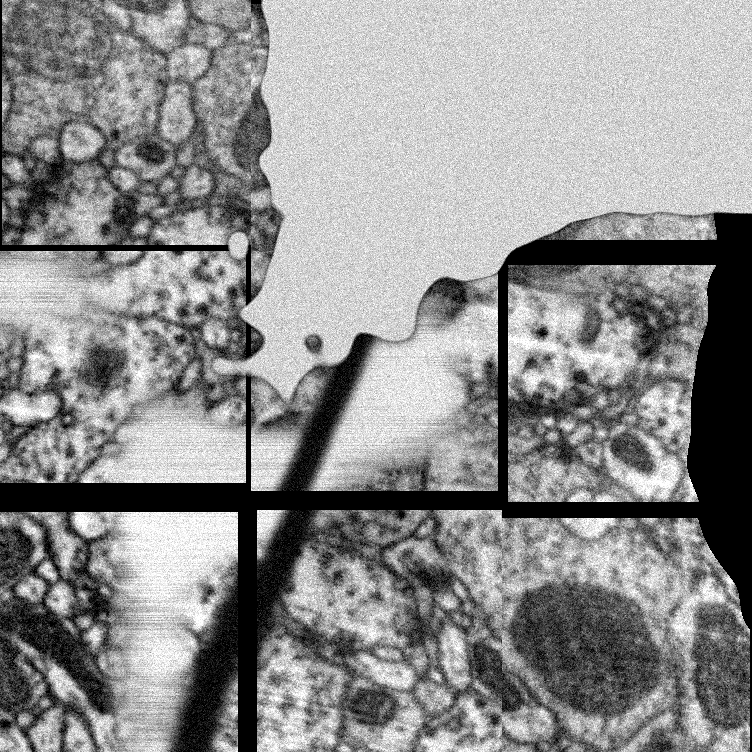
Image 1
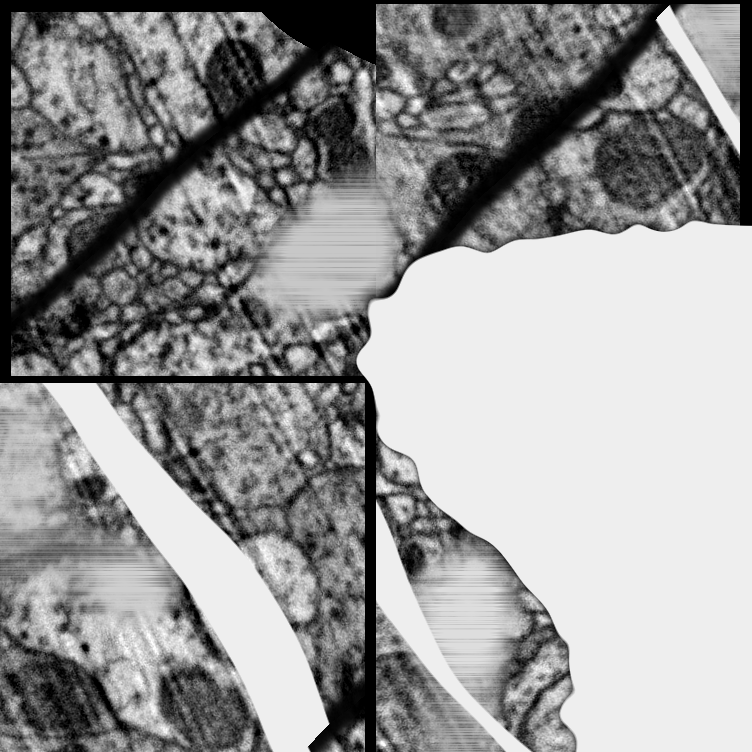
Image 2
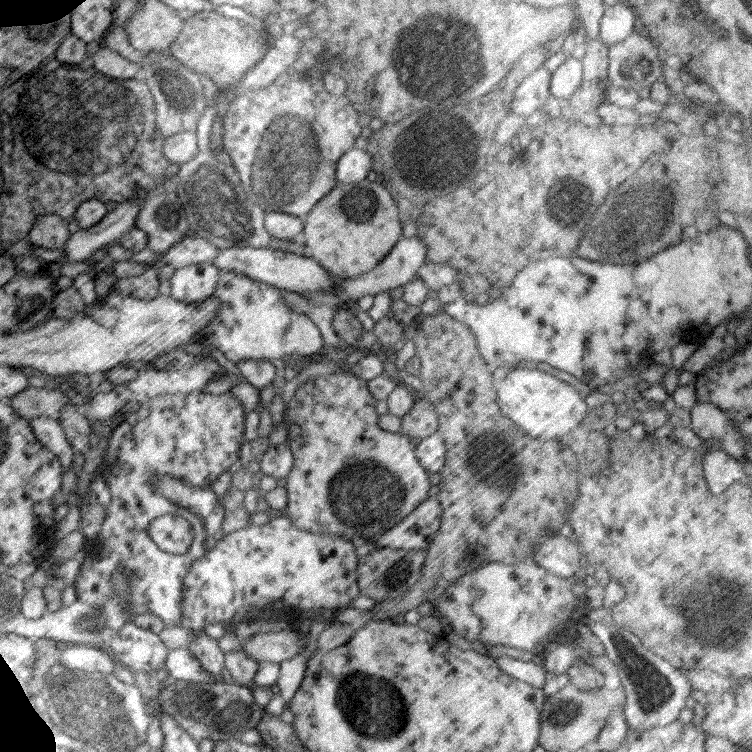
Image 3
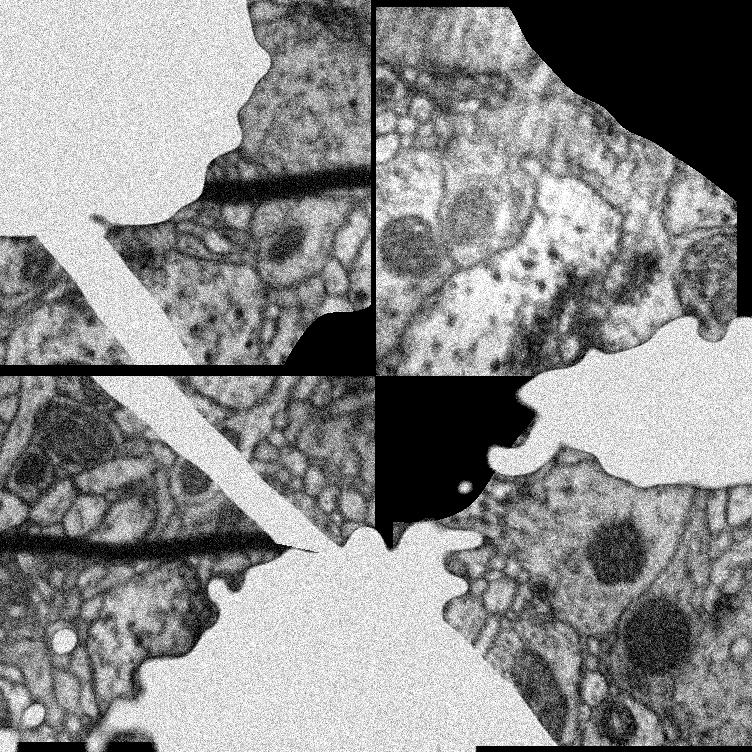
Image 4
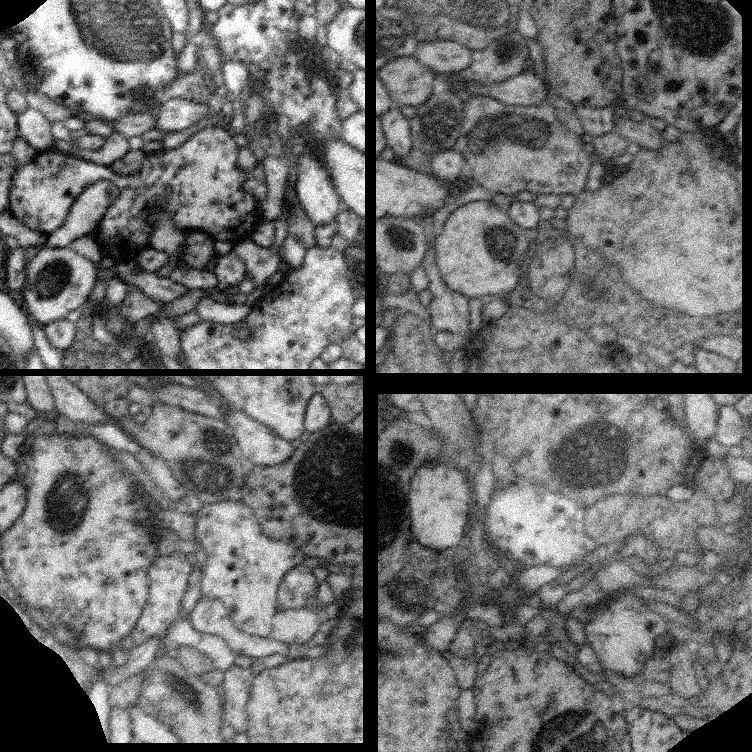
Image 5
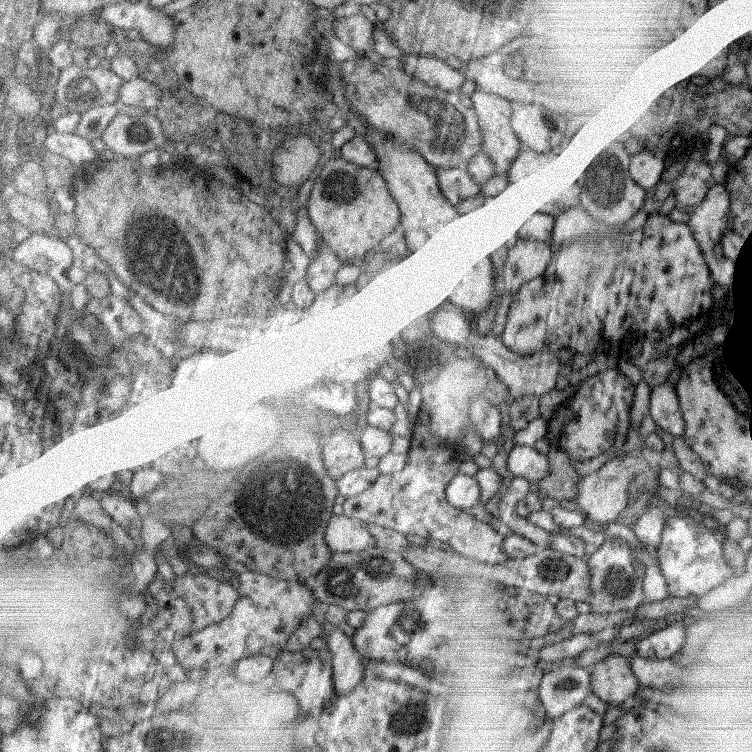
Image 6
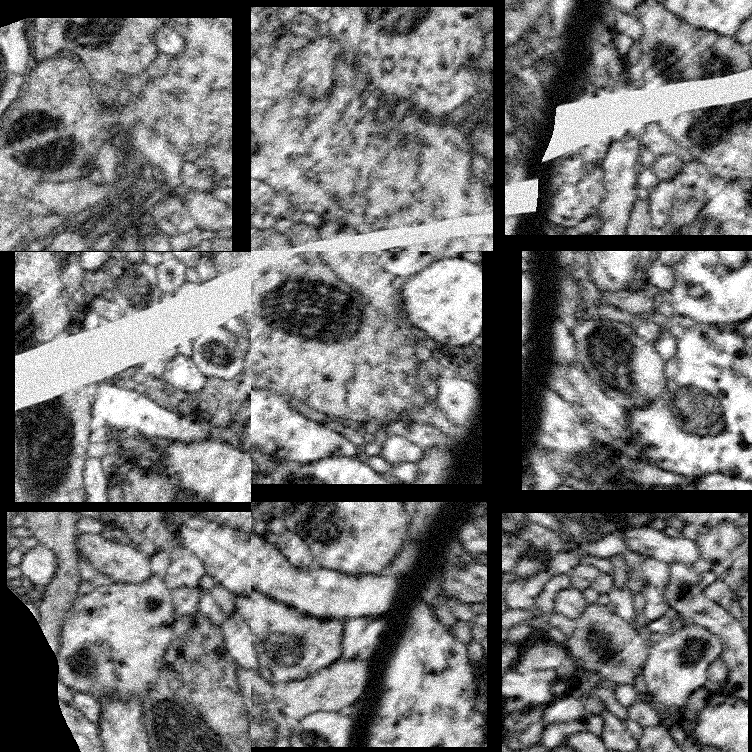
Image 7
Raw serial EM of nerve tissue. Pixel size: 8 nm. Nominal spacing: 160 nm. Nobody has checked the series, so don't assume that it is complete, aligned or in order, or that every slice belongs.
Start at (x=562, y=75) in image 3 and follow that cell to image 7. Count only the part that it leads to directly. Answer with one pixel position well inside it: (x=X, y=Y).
(x=182, y=374)

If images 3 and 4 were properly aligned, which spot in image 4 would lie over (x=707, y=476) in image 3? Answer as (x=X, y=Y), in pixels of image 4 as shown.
(x=283, y=32)

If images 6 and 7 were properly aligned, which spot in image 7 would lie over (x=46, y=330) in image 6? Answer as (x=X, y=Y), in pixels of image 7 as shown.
(x=335, y=167)

